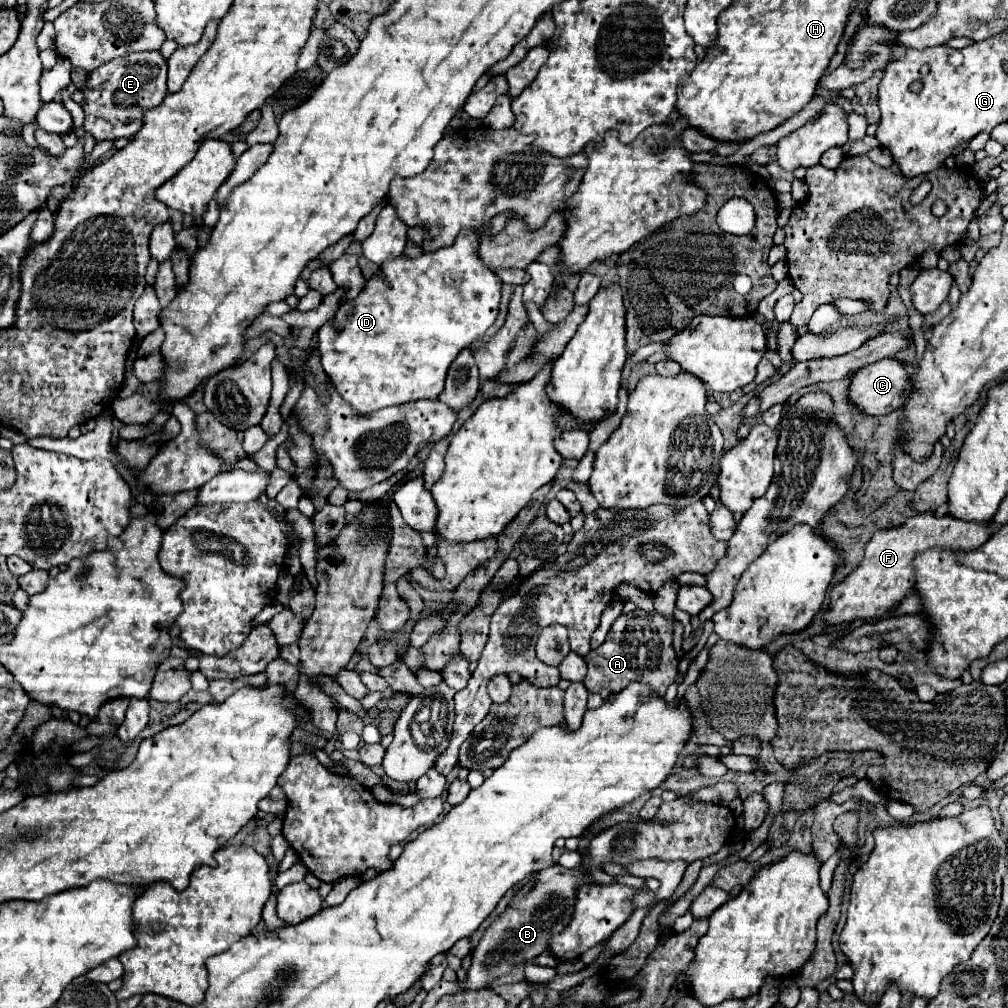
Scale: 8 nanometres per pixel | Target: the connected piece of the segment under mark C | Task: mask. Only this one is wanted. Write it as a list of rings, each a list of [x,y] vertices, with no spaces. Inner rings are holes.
[[[896,358],[878,360],[874,364],[860,368],[854,374],[852,384],[850,384],[850,400],[854,400],[856,406],[860,406],[866,414],[872,414],[872,416],[890,414],[892,410],[900,408],[906,402],[906,396],[910,392],[912,392],[912,380],[906,372],[906,364]]]

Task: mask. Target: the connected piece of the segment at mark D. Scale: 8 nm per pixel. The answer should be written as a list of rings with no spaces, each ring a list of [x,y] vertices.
[[[500,212],[498,216],[494,216],[492,224],[480,232],[460,232],[454,240],[452,246],[444,246],[444,248],[438,248],[438,250],[422,250],[420,256],[416,258],[410,258],[410,256],[394,256],[390,260],[386,260],[386,264],[380,266],[380,272],[374,274],[372,278],[368,278],[364,290],[354,298],[354,300],[346,300],[334,320],[330,320],[330,324],[324,324],[318,332],[318,338],[320,338],[320,354],[322,354],[322,366],[328,374],[328,378],[336,384],[340,396],[352,404],[352,408],[358,412],[358,414],[370,414],[374,410],[380,410],[380,408],[386,408],[386,406],[394,406],[394,404],[404,404],[404,402],[412,402],[412,400],[420,400],[420,398],[438,398],[438,394],[442,392],[444,388],[444,378],[446,378],[446,372],[448,372],[448,366],[454,362],[454,358],[464,350],[468,348],[470,344],[474,344],[478,338],[482,338],[486,334],[486,330],[496,322],[496,316],[498,316],[498,306],[500,306],[500,296],[502,296],[502,280],[498,280],[496,272],[490,270],[484,260],[480,258],[480,240],[482,236],[496,236],[504,226],[506,222],[512,218],[510,212]]]

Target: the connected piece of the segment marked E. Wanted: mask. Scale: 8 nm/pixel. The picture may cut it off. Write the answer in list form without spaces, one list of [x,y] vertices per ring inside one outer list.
[[[138,52],[130,56],[116,58],[98,70],[94,70],[88,80],[88,88],[84,92],[86,104],[86,122],[84,130],[88,130],[96,140],[116,140],[116,138],[130,138],[142,128],[144,110],[156,108],[166,92],[166,72],[168,62],[166,58],[156,52]]]

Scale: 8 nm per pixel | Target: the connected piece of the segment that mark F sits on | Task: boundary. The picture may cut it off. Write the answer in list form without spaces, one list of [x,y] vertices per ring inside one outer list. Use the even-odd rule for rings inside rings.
[[[922,512],[910,516],[904,524],[896,528],[878,530],[866,544],[866,556],[862,564],[830,594],[830,610],[824,614],[828,624],[852,622],[858,618],[876,618],[898,604],[914,588],[914,558],[932,548],[944,546],[952,550],[968,550],[982,546],[992,536],[992,522],[964,522],[950,514],[936,516],[934,512]]]

